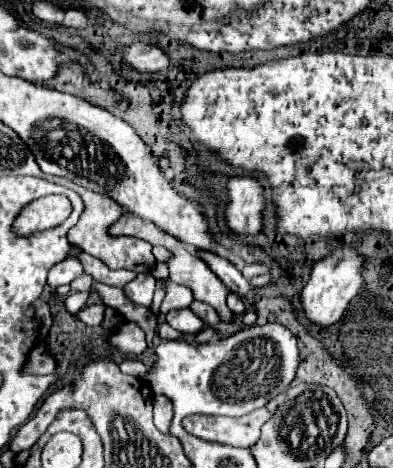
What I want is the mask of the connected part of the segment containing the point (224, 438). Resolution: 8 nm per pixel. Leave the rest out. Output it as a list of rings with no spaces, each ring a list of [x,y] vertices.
[[[260,408],[242,418],[222,418],[222,416],[186,416],[182,426],[192,436],[202,440],[222,442],[230,446],[250,448],[260,440],[260,428],[272,418],[268,408]]]

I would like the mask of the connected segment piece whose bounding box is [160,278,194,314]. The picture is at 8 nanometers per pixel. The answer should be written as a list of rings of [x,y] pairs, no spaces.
[[[168,278],[160,280],[164,282],[164,288],[166,288],[166,296],[160,304],[160,312],[166,314],[168,310],[172,308],[184,308],[184,306],[190,306],[192,300],[194,300],[194,294],[188,286],[178,286],[178,284],[172,284]]]

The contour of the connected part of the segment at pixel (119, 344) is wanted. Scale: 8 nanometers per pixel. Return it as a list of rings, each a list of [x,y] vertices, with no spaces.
[[[126,322],[120,326],[120,330],[116,330],[112,336],[110,336],[110,342],[112,346],[116,346],[118,350],[122,352],[134,352],[134,354],[142,354],[146,350],[146,338],[144,338],[144,332],[132,324],[132,322]]]

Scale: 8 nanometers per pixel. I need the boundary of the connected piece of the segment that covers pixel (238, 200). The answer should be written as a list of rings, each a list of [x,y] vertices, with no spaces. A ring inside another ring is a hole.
[[[234,176],[228,182],[230,204],[226,222],[234,232],[256,234],[262,230],[262,214],[266,210],[264,188],[254,176]]]

